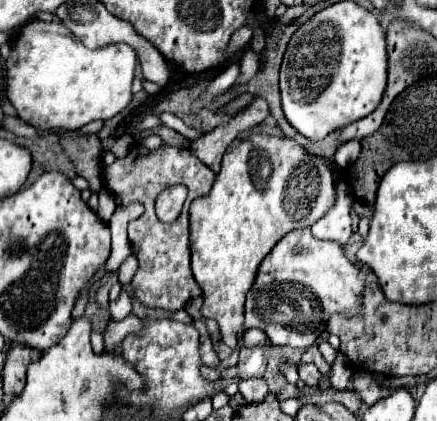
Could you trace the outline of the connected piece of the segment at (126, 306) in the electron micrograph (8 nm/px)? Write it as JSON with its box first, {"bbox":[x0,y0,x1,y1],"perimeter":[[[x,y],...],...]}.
{"bbox":[110,291,132,321],"perimeter":[[[122,291],[120,297],[118,297],[118,301],[110,303],[110,317],[112,317],[114,321],[122,321],[124,317],[130,315],[130,311],[132,311],[132,301],[130,301],[128,293]]]}

